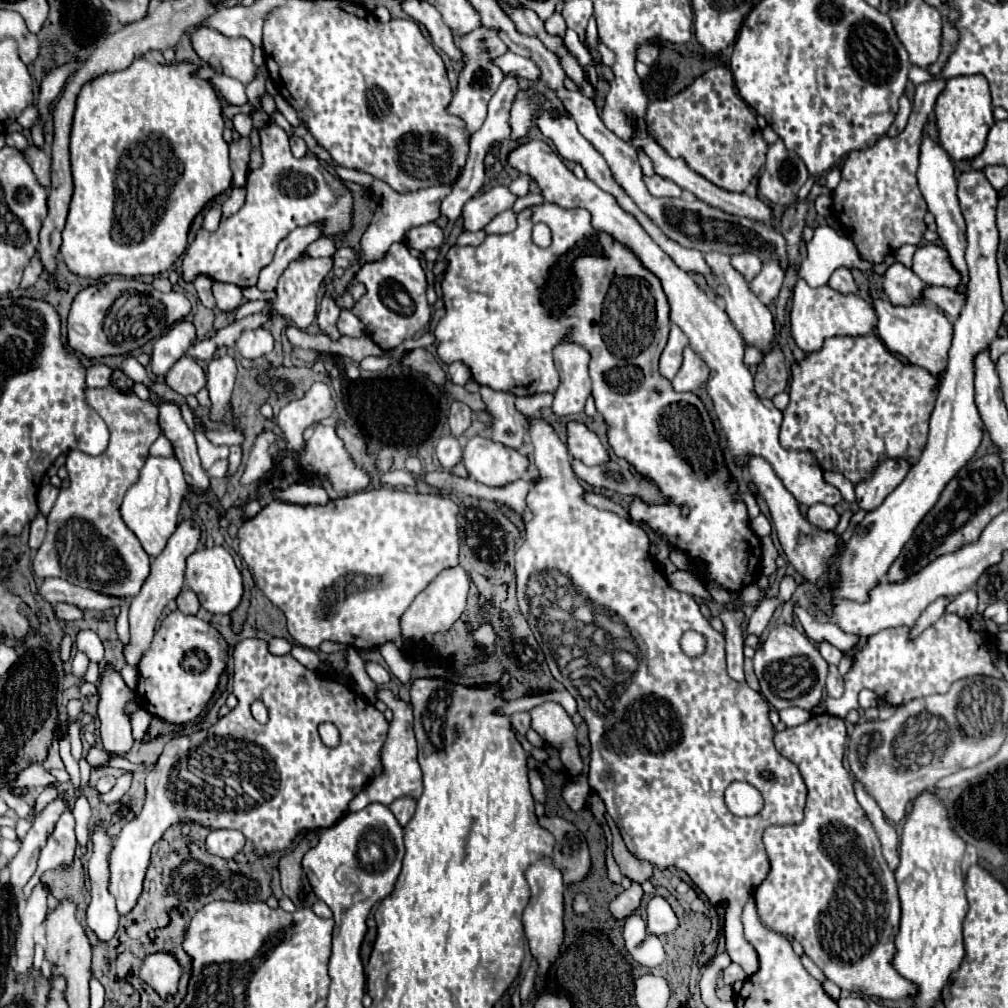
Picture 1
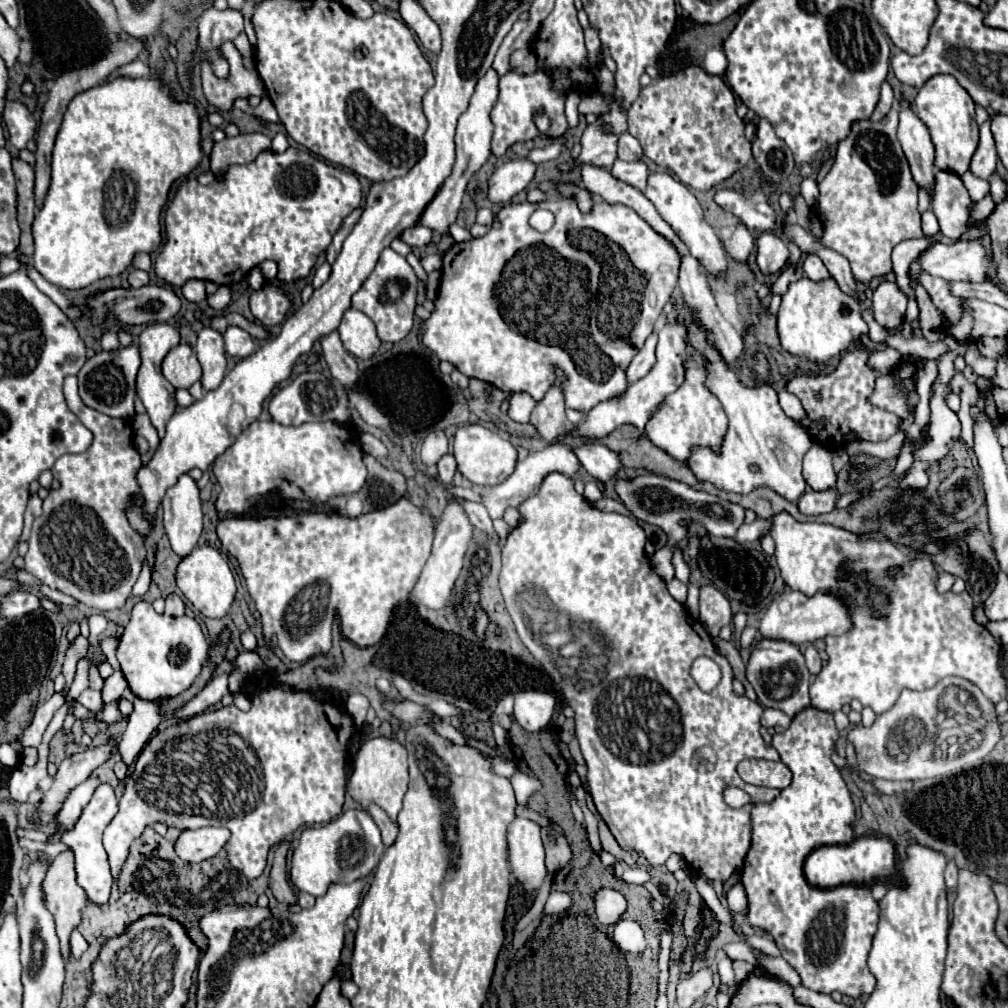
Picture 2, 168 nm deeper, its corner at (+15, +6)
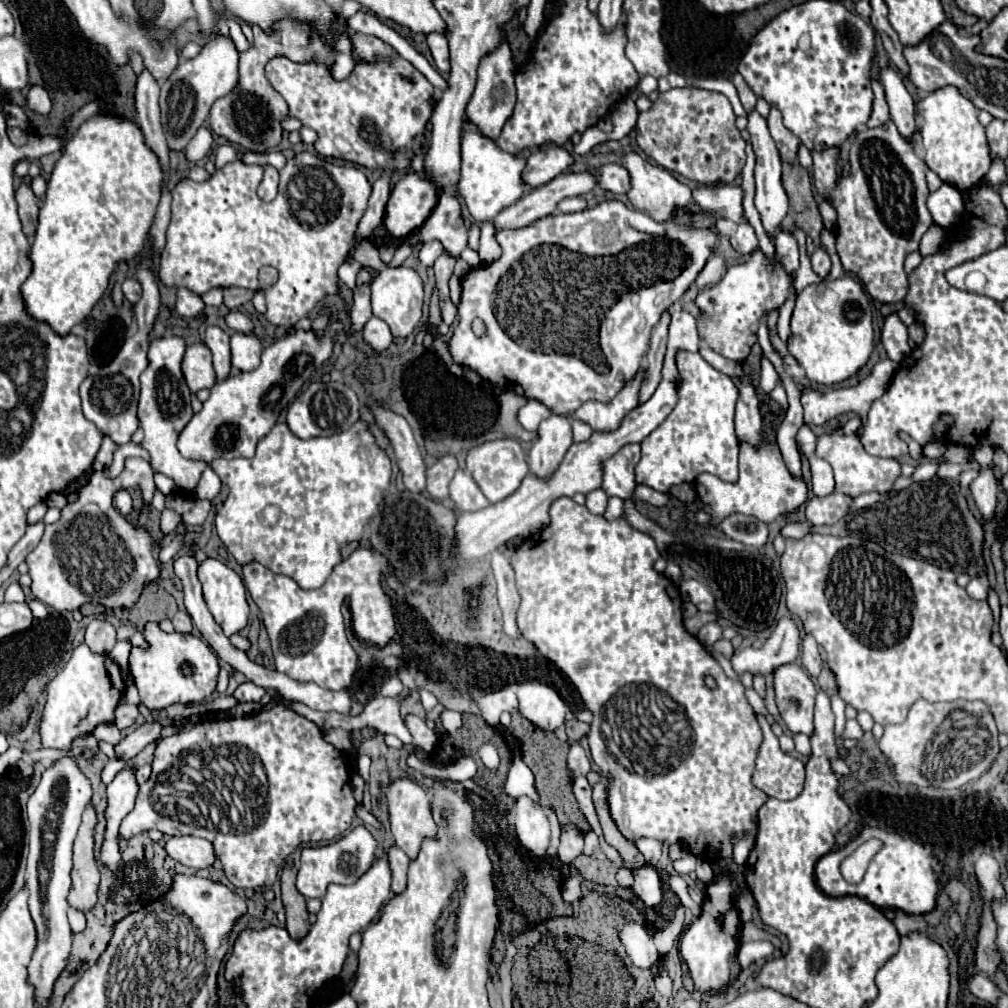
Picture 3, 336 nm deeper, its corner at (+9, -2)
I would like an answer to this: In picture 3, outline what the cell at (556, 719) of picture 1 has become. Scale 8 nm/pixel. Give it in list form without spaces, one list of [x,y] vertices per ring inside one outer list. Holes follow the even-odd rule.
[[[522,682],[518,686],[520,714],[542,732],[554,732],[564,724],[568,706],[558,692],[540,682]]]

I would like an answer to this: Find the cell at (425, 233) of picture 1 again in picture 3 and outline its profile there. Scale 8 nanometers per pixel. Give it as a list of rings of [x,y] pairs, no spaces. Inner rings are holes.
[[[432,240],[432,242],[420,244],[418,256],[420,256],[420,262],[422,262],[424,266],[432,266],[434,260],[440,256],[440,252],[442,252],[442,244],[440,244],[438,240]]]

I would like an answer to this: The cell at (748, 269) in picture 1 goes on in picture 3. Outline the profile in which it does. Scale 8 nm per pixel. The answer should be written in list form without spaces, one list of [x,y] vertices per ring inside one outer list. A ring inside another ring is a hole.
[[[748,222],[738,224],[736,232],[730,238],[730,244],[740,256],[748,256],[750,252],[754,252],[754,248],[758,248],[758,238],[754,234],[754,228]]]

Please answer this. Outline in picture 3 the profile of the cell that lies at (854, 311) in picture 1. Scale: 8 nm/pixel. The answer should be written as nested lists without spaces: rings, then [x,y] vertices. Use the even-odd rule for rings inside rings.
[[[852,276],[822,280],[820,284],[806,286],[798,294],[790,328],[788,352],[806,370],[806,376],[818,384],[830,386],[854,376],[874,350],[868,296],[860,282]]]

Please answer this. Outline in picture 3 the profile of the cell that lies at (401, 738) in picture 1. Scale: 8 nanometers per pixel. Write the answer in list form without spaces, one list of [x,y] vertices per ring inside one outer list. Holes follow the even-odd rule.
[[[398,776],[382,786],[386,800],[388,800],[388,814],[390,814],[390,828],[396,838],[396,844],[410,856],[416,858],[420,850],[420,842],[428,836],[436,834],[436,824],[430,814],[430,794],[410,776]]]

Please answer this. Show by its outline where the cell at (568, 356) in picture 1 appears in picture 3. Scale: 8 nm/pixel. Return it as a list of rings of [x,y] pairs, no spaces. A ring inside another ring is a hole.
[[[550,416],[540,422],[538,438],[528,454],[530,472],[536,476],[550,476],[562,462],[572,444],[572,424],[564,416]]]

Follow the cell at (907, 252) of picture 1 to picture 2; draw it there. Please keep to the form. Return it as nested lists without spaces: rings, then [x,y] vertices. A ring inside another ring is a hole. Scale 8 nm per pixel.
[[[926,236],[916,238],[916,240],[904,240],[892,250],[892,264],[894,264],[894,274],[896,274],[896,284],[898,288],[906,294],[906,298],[910,300],[914,296],[912,288],[910,288],[910,278],[908,278],[908,268],[912,264],[912,260],[926,250],[930,244],[930,240]]]

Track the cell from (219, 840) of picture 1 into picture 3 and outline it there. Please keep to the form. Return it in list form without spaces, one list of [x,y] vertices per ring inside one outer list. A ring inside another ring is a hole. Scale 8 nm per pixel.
[[[194,836],[170,838],[164,848],[174,860],[190,868],[210,868],[216,862],[214,844],[210,844],[210,840],[204,838]]]

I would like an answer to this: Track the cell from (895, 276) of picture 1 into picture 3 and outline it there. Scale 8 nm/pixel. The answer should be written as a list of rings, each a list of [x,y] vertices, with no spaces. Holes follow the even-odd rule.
[[[896,312],[888,314],[882,326],[882,344],[886,348],[886,354],[894,362],[902,362],[906,356],[910,356],[912,348],[908,346],[908,328],[898,318]]]

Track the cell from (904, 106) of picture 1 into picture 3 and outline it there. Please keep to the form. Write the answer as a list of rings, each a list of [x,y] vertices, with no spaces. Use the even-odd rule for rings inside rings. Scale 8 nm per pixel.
[[[878,76],[872,82],[872,90],[874,90],[874,108],[872,108],[872,116],[868,120],[868,126],[876,128],[876,126],[882,126],[890,120],[890,108],[886,104],[886,94],[884,94],[882,84],[878,82]]]

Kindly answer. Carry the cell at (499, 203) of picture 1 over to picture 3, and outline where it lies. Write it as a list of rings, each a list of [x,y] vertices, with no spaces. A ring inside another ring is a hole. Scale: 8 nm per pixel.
[[[550,144],[532,152],[532,156],[526,160],[526,172],[522,172],[522,180],[526,180],[530,188],[538,188],[556,178],[558,174],[566,172],[570,164],[570,152],[556,144]]]

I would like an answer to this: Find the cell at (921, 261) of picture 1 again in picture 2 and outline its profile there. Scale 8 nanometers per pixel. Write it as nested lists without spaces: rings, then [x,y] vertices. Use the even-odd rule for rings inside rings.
[[[936,242],[922,252],[920,266],[932,276],[966,282],[986,282],[990,270],[996,270],[992,256],[980,242]]]

